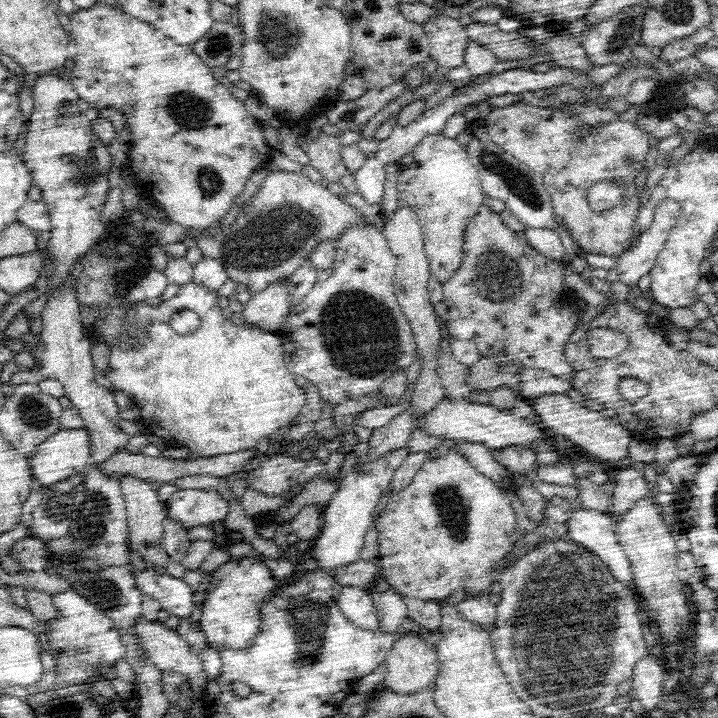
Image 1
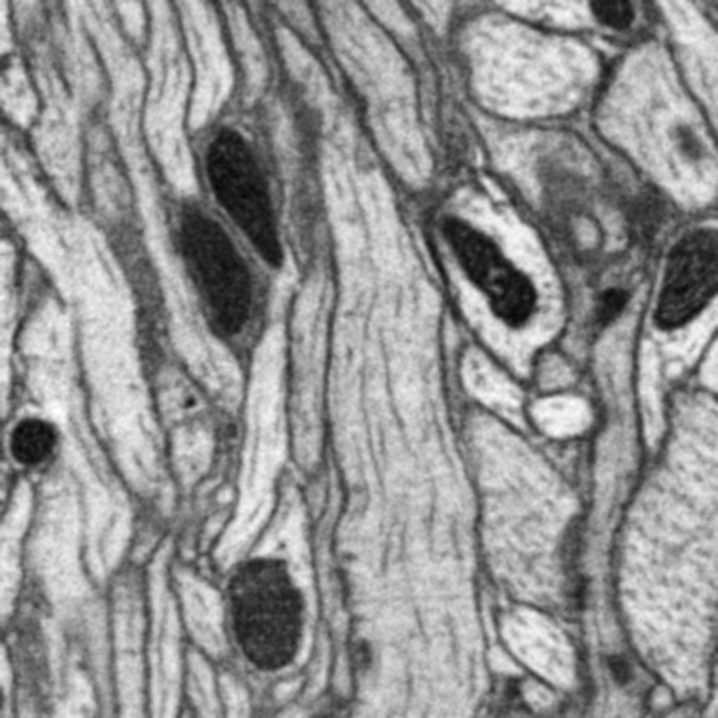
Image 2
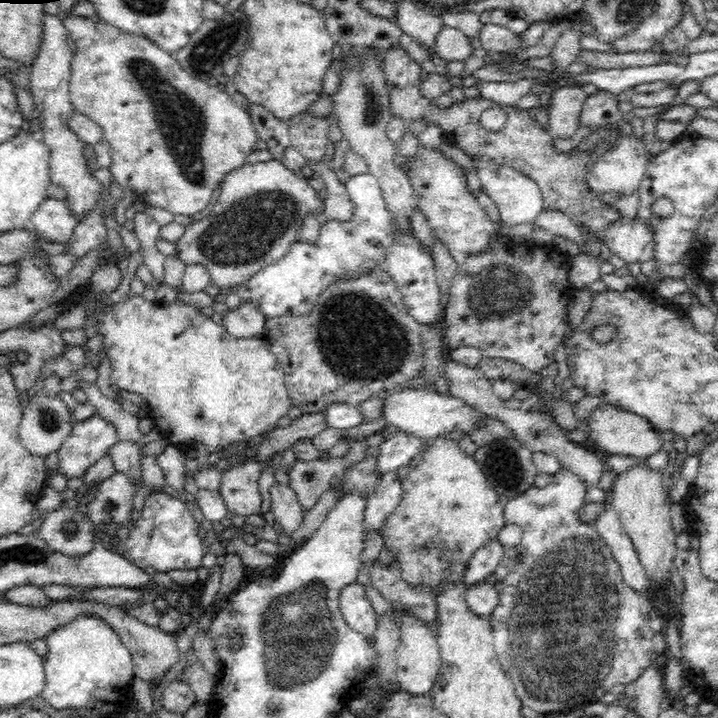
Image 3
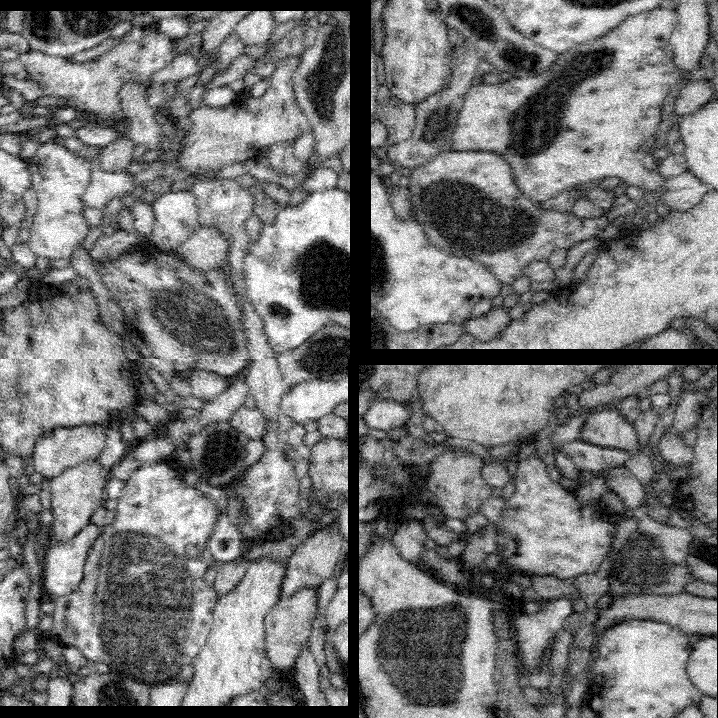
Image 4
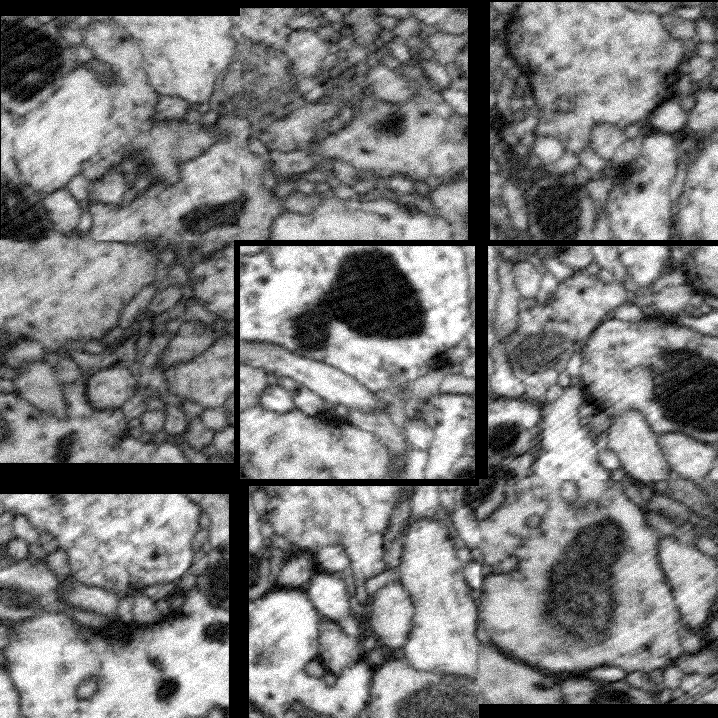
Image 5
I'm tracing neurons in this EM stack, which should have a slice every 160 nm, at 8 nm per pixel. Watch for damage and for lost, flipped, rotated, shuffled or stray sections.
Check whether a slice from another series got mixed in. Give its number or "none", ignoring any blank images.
2

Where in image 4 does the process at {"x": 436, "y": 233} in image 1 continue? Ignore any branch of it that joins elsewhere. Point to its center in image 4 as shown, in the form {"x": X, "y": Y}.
{"x": 207, "y": 245}

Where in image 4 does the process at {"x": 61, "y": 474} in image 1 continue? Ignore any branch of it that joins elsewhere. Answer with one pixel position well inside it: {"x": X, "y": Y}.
{"x": 608, "y": 429}

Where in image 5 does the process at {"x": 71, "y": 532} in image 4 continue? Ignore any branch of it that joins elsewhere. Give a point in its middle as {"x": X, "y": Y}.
{"x": 630, "y": 436}

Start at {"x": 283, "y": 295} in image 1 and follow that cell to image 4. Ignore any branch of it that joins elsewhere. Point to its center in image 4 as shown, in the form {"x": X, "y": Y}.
{"x": 486, "y": 328}

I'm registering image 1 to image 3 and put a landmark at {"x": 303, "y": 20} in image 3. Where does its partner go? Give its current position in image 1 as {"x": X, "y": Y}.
{"x": 319, "y": 16}

